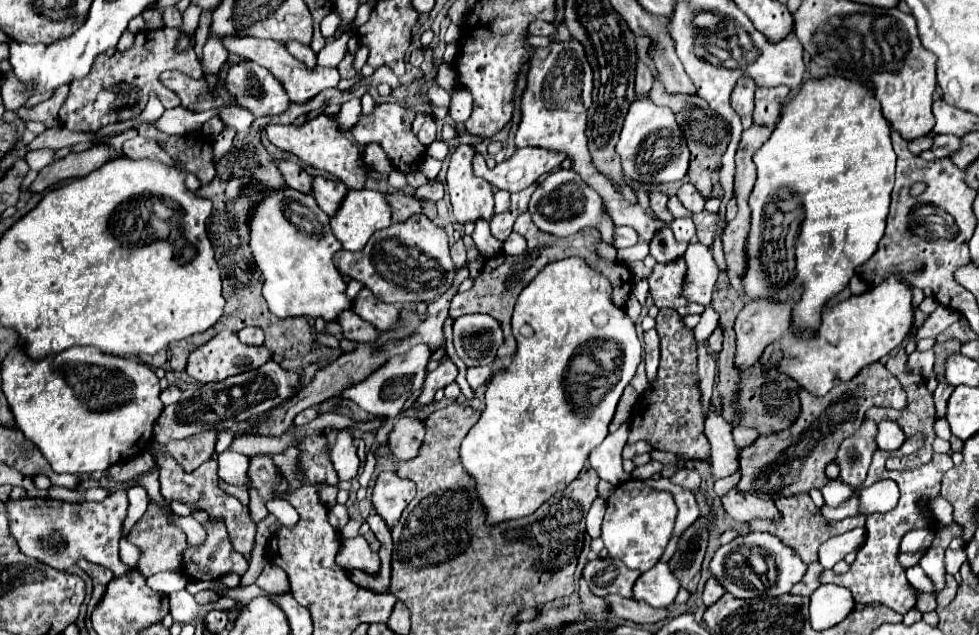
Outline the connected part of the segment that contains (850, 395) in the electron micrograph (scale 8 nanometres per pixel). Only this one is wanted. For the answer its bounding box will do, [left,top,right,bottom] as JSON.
[736,362,908,500]

